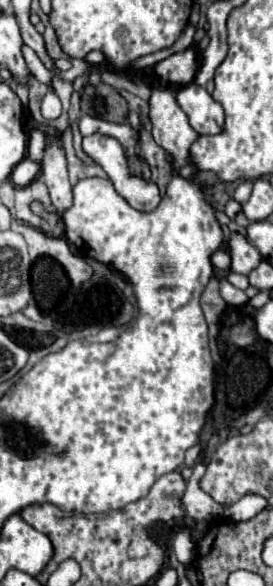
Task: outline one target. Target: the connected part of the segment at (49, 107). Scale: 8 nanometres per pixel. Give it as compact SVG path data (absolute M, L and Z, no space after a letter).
M48 91L48 95L42 101L42 115L46 119L56 119L62 113L62 105L60 99L54 95L54 91Z

